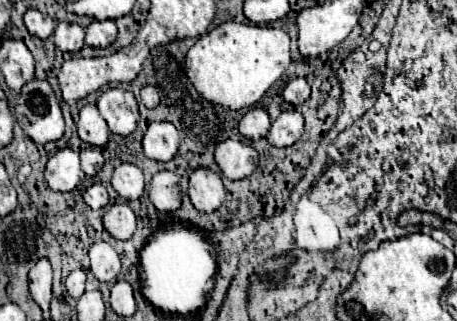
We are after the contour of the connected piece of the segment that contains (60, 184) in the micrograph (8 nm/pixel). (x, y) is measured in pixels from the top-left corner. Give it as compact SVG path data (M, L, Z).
M71 148L59 150L49 158L45 168L45 180L55 192L71 192L81 184L83 172L79 168L79 154Z

